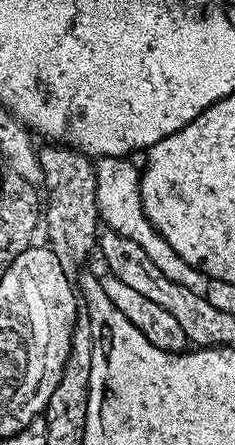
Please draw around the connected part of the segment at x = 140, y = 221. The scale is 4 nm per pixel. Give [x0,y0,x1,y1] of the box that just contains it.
[95,157,209,293]

